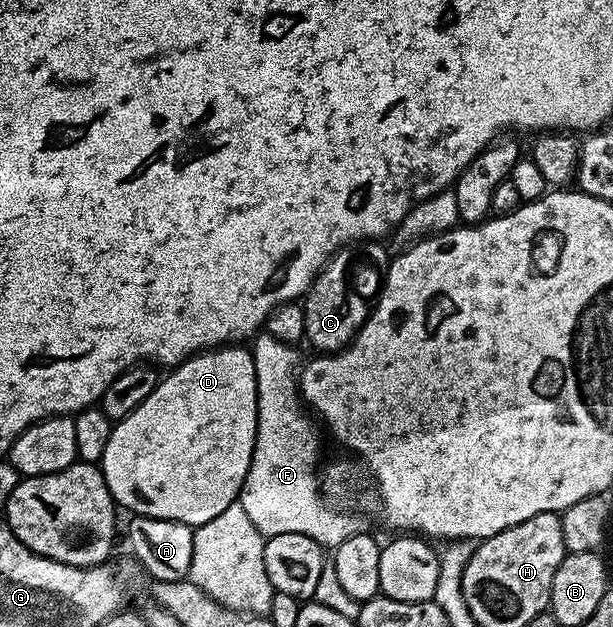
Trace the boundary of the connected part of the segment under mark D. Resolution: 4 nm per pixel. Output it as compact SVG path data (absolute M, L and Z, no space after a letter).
M242 344L219 346L216 350L203 350L200 354L194 354L191 358L173 367L170 374L161 379L158 387L128 416L124 416L119 422L114 423L112 436L108 436L108 448L104 448L104 456L101 460L102 474L106 477L106 483L110 494L119 507L127 506L134 510L135 515L144 518L163 518L164 520L176 520L185 526L198 527L208 524L210 520L220 515L229 505L237 503L242 493L244 476L248 476L248 468L252 464L252 452L256 444L256 424L258 423L258 409L256 408L256 364L252 364L252 356L249 349Z

